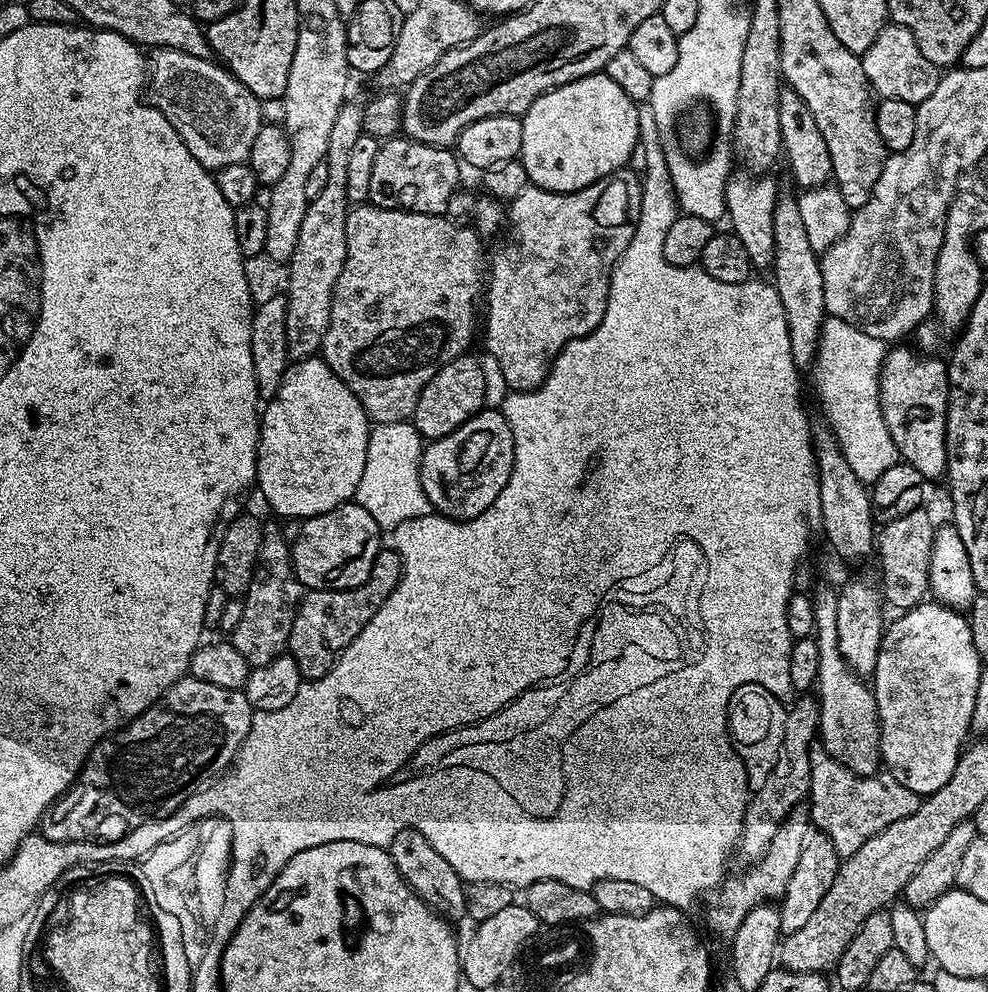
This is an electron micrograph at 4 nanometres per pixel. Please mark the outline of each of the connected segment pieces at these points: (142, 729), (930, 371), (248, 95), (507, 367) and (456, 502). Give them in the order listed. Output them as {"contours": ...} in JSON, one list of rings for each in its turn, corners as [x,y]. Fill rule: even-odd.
{"contours":[[[[191,678],[174,682],[174,686],[170,686],[170,690],[166,690],[164,696],[141,716],[96,743],[80,767],[76,783],[45,810],[38,825],[39,835],[59,844],[111,842],[121,840],[129,829],[142,826],[149,820],[166,819],[235,761],[252,725],[253,715],[252,703],[239,688],[210,686],[210,682]]],[[[892,346],[884,353],[880,367],[880,410],[898,450],[900,460],[914,466],[925,481],[932,482],[945,475],[946,410],[948,409],[948,365],[942,359],[925,358],[919,351]]],[[[153,48],[146,60],[146,88],[152,91],[151,103],[164,115],[166,122],[178,130],[178,138],[182,138],[186,150],[190,150],[204,168],[219,170],[247,161],[250,146],[254,144],[254,138],[258,138],[262,123],[262,104],[237,76],[215,59],[186,54],[177,48]]],[[[621,170],[618,172],[612,172],[608,176],[603,176],[598,182],[594,182],[590,186],[586,186],[582,190],[578,190],[577,192],[547,192],[544,188],[538,188],[535,186],[529,186],[522,190],[522,194],[518,194],[513,198],[506,208],[506,227],[503,229],[504,232],[504,244],[500,244],[496,248],[496,253],[492,256],[492,277],[487,277],[486,280],[486,296],[488,292],[488,317],[485,320],[482,320],[482,328],[484,324],[484,344],[488,347],[488,352],[492,355],[492,360],[496,363],[496,368],[500,371],[500,376],[505,380],[509,385],[507,386],[511,391],[514,392],[529,392],[531,388],[537,388],[541,382],[548,376],[548,370],[551,368],[552,363],[556,360],[556,355],[564,349],[564,347],[569,344],[572,340],[577,340],[578,338],[582,338],[583,336],[588,336],[591,334],[596,327],[598,326],[598,322],[602,322],[602,314],[606,314],[606,302],[608,301],[608,278],[612,275],[612,267],[618,262],[618,258],[622,254],[622,250],[626,250],[626,246],[630,246],[630,238],[634,238],[634,224],[637,218],[640,217],[640,182],[641,177],[639,175],[636,176],[632,172],[628,172],[629,170]]],[[[488,406],[462,422],[452,433],[425,443],[424,453],[420,459],[422,490],[426,490],[426,498],[439,515],[448,516],[452,520],[472,520],[485,512],[494,502],[494,498],[498,498],[498,494],[502,494],[502,486],[506,486],[514,462],[514,434],[506,422],[503,411],[496,409],[495,412]]]]}

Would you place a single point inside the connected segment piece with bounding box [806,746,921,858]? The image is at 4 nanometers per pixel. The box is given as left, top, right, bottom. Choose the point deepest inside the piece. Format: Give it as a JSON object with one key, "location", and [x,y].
{"location":[849,809]}

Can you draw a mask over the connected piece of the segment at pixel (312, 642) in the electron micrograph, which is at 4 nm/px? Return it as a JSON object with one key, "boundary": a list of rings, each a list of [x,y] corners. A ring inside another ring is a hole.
{"boundary":[[[381,547],[374,558],[370,578],[362,586],[346,590],[308,590],[301,595],[300,605],[296,607],[294,626],[290,626],[290,638],[286,649],[287,655],[298,662],[298,670],[305,681],[317,680],[328,673],[344,649],[358,638],[360,631],[374,618],[374,614],[390,598],[394,586],[400,581],[400,556],[395,547]]]}

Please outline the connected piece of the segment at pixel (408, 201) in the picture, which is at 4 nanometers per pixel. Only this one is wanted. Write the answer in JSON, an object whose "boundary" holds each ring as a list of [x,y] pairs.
{"boundary":[[[389,138],[381,143],[378,154],[374,154],[367,203],[377,204],[380,208],[444,216],[456,192],[460,168],[462,164],[457,153],[448,148],[435,148],[433,144],[407,138]]]}

